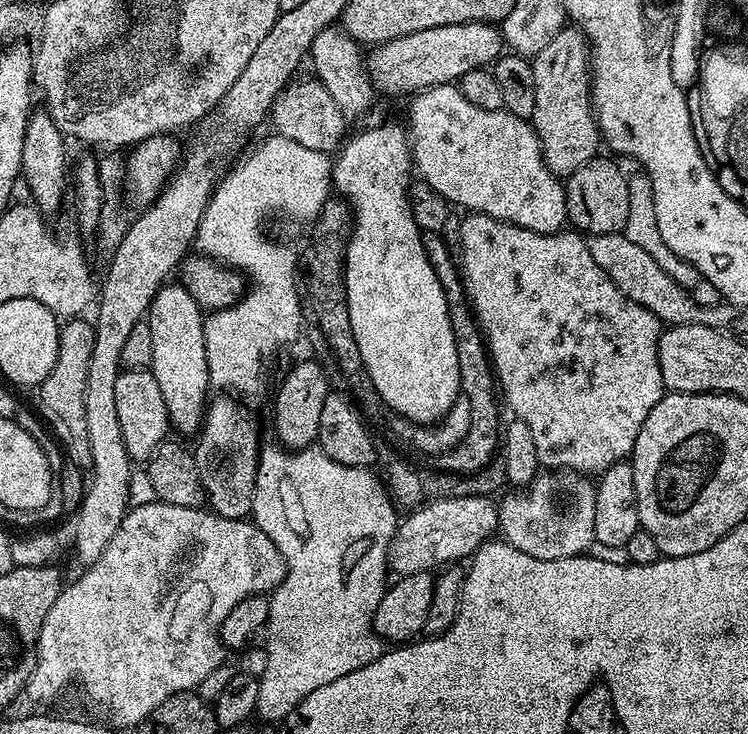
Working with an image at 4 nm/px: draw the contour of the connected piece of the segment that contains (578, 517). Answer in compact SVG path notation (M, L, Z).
M544 470L530 486L513 492L516 493L504 501L501 499L498 504L498 528L503 539L522 550L522 554L530 554L530 558L539 560L557 560L587 553L588 547L596 539L596 485L585 473L575 470Z

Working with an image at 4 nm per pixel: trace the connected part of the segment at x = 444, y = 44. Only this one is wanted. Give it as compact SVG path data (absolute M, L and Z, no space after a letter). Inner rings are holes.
M447 24L377 44L369 52L366 71L373 85L388 96L407 97L425 88L459 82L462 74L491 65L501 55L502 32L491 24Z

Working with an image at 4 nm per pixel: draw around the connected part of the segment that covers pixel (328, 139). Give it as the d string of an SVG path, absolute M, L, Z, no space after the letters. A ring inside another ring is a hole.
M293 79L292 83L276 97L270 109L270 124L273 124L275 135L285 136L302 146L310 146L310 150L319 152L335 153L343 145L346 139L346 121L342 110L338 110L338 102L322 86L319 80Z

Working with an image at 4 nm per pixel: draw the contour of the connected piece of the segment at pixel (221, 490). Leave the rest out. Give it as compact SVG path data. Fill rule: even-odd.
M213 395L204 413L204 422L194 447L196 469L204 488L207 507L216 515L231 520L243 520L251 513L262 447L260 432L251 414L243 406L235 395Z

